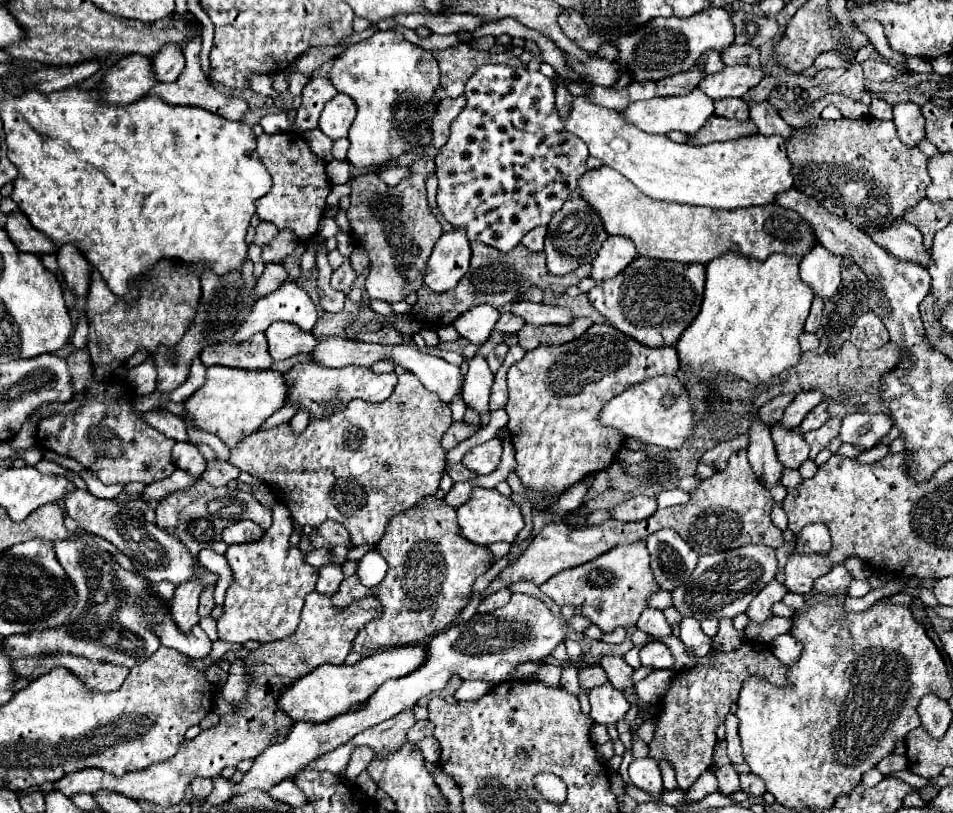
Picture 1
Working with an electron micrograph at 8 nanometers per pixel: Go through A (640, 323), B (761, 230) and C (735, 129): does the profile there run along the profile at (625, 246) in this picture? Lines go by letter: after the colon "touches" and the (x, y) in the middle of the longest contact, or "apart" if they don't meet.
A: touches (619, 273)
B: touches (627, 238)
C: apart

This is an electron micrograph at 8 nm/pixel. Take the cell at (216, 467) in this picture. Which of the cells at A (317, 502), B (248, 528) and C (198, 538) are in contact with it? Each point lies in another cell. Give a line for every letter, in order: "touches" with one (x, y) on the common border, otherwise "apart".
A: touches (234, 465)
B: apart
C: touches (211, 484)

